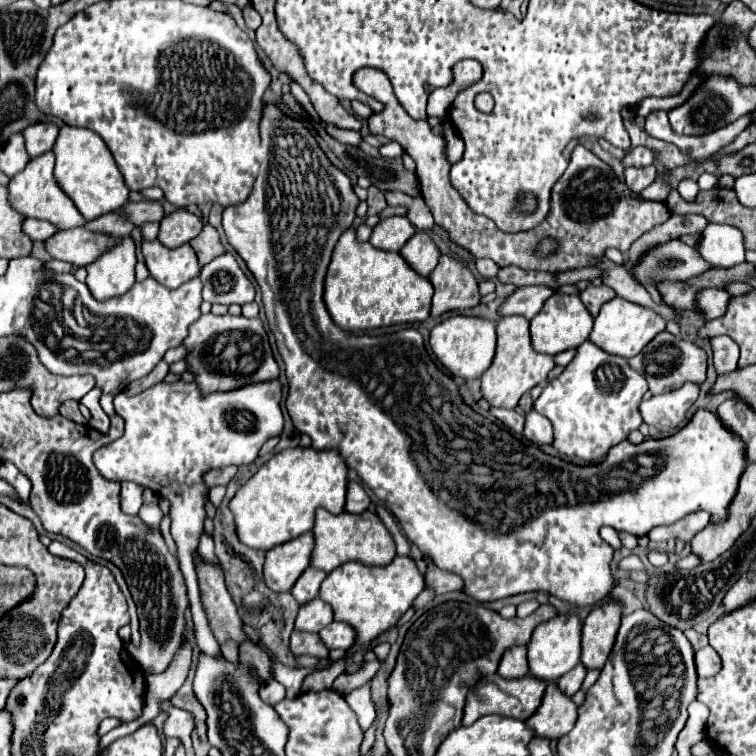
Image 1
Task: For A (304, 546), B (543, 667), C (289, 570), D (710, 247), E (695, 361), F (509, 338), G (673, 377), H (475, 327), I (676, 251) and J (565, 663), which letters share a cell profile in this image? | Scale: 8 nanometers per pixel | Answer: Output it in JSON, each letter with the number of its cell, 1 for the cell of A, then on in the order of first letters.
{"A":1,"B":2,"C":1,"D":3,"E":4,"F":5,"G":4,"H":6,"I":7,"J":2}

